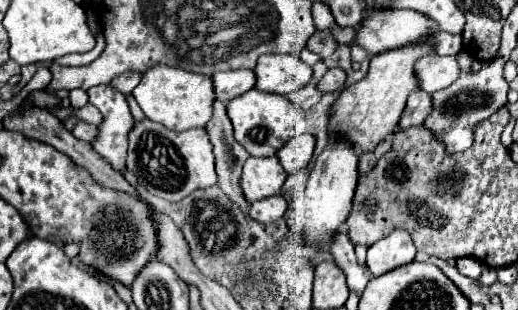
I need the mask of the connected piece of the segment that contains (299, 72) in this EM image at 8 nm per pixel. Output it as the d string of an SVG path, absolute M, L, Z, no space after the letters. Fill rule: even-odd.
M294 54L262 56L254 68L254 74L258 90L282 96L308 86L312 80L312 68Z

